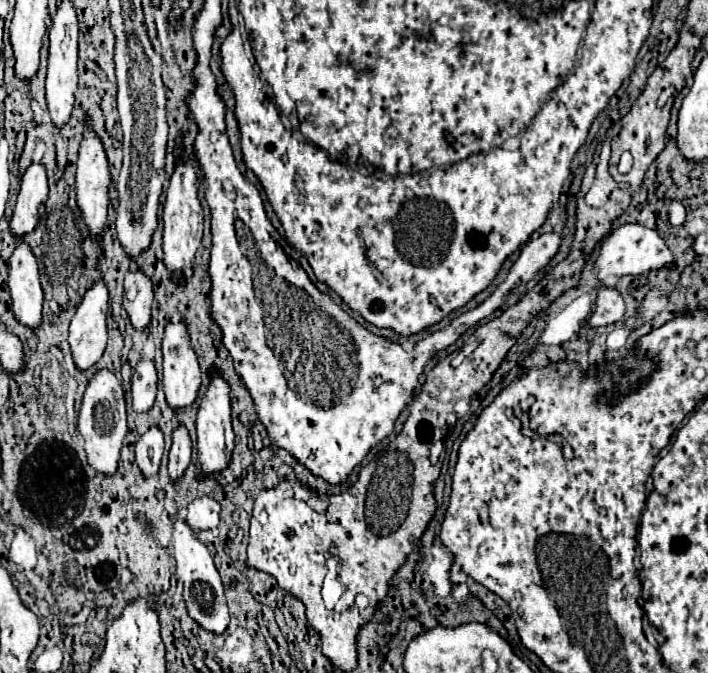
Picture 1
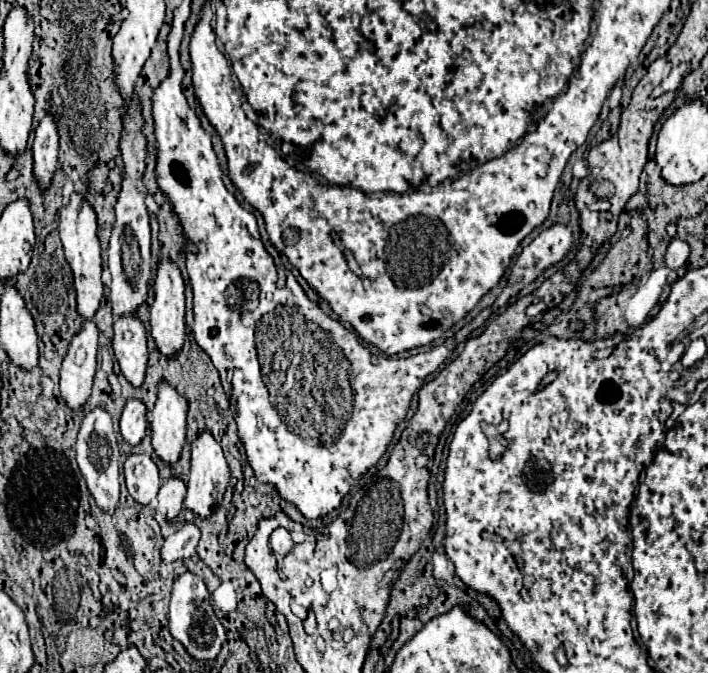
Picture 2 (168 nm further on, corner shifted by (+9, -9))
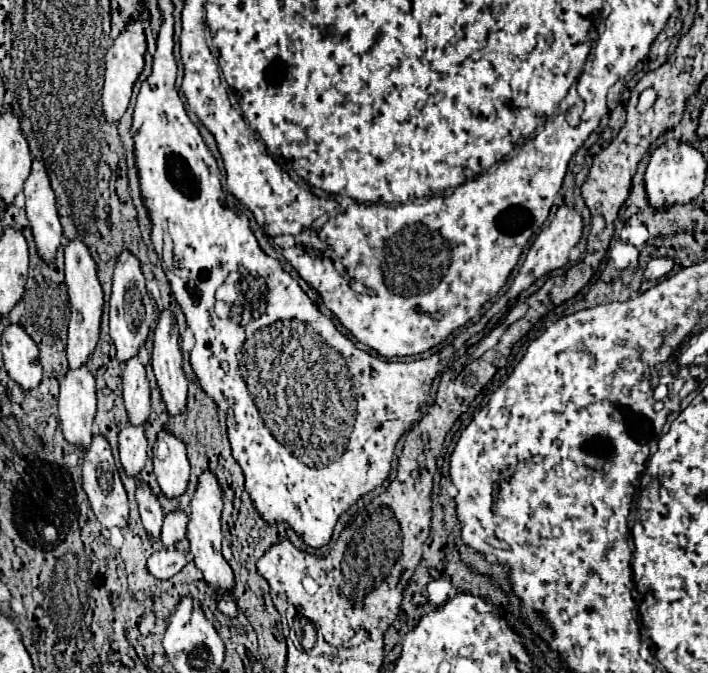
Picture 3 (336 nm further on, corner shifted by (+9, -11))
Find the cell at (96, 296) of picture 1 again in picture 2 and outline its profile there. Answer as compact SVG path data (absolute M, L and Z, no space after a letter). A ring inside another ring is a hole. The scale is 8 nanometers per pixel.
M86 320L70 340L68 352L60 368L60 394L72 410L86 404L92 390L98 352L98 326Z

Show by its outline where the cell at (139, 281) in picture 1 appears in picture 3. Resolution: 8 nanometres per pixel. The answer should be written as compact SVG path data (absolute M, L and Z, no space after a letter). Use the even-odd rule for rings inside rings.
M138 356L124 368L124 408L128 412L128 424L132 426L144 426L152 412L150 386Z

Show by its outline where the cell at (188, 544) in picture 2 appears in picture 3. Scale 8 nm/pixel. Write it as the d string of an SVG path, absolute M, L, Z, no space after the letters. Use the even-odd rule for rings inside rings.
M160 548L148 558L146 566L154 578L168 580L186 566L186 556L176 548Z

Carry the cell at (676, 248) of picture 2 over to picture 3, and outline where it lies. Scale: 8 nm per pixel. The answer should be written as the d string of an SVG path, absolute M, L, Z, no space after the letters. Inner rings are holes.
M652 258L648 264L646 264L646 270L644 270L644 280L658 280L662 276L666 276L674 266L674 260L672 258Z

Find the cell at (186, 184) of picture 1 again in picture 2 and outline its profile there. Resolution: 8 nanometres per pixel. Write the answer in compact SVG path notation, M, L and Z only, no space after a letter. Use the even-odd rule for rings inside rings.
M160 258L156 280L154 280L154 304L150 312L150 326L152 326L152 338L156 340L156 346L164 354L172 354L174 350L182 348L184 336L186 336L186 322L184 322L184 280L180 274L180 268L170 258Z

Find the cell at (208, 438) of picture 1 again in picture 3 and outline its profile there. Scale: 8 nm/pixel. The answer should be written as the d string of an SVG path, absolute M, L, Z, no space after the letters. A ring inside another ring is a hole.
M204 472L200 476L196 494L190 502L190 510L192 512L190 512L190 522L188 522L188 540L190 540L190 554L194 556L194 564L202 572L206 586L216 592L218 610L228 618L236 618L240 610L238 610L238 598L232 594L232 590L234 590L234 572L232 572L230 564L224 560L224 556L220 552L220 542L222 542L222 532L220 532L222 490L220 490L220 484L218 484L218 480L212 472ZM220 590L224 590L224 594L220 594Z

